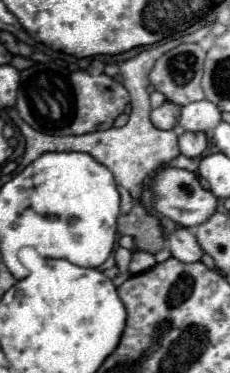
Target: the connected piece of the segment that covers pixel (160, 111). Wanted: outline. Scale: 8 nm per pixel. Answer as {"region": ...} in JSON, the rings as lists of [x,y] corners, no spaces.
{"region":[[[165,102],[159,108],[151,110],[151,122],[155,124],[155,128],[171,130],[177,124],[177,120],[179,120],[179,112],[181,112],[181,106]]]}

